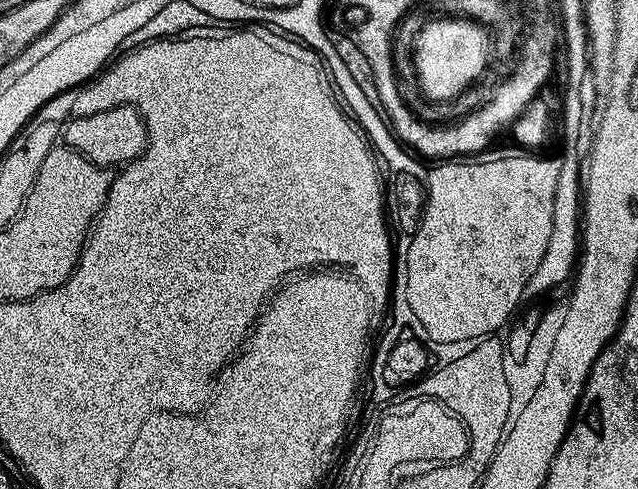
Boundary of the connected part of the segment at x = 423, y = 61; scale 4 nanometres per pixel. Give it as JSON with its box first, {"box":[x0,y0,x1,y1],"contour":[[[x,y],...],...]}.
{"box":[413,17,488,99],"contour":[[[442,17],[440,21],[429,20],[416,36],[413,49],[413,62],[416,76],[423,91],[434,99],[448,99],[463,93],[488,63],[487,32],[471,20]]]}

